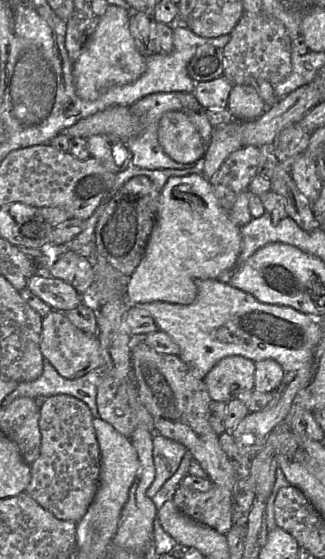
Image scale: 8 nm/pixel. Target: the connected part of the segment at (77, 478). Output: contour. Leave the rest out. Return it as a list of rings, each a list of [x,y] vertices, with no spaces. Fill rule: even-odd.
[[[70,395],[50,396],[41,406],[41,451],[30,465],[31,481],[24,492],[58,519],[78,523],[99,488],[101,457],[93,419],[89,407]]]

